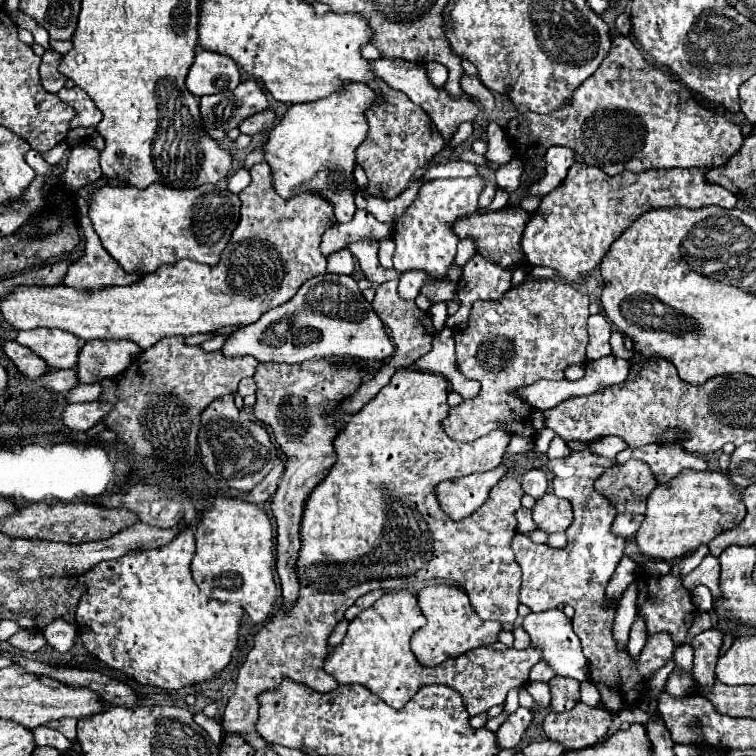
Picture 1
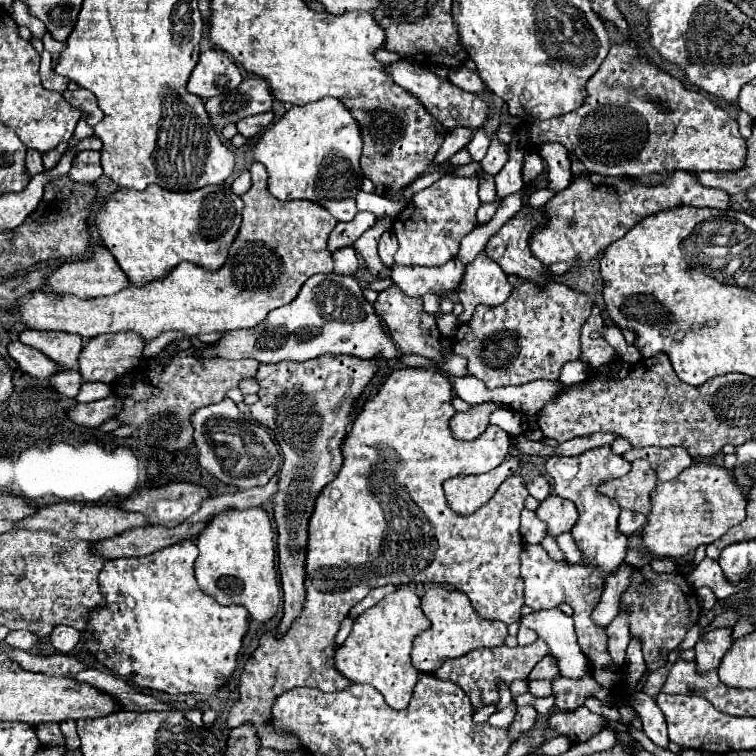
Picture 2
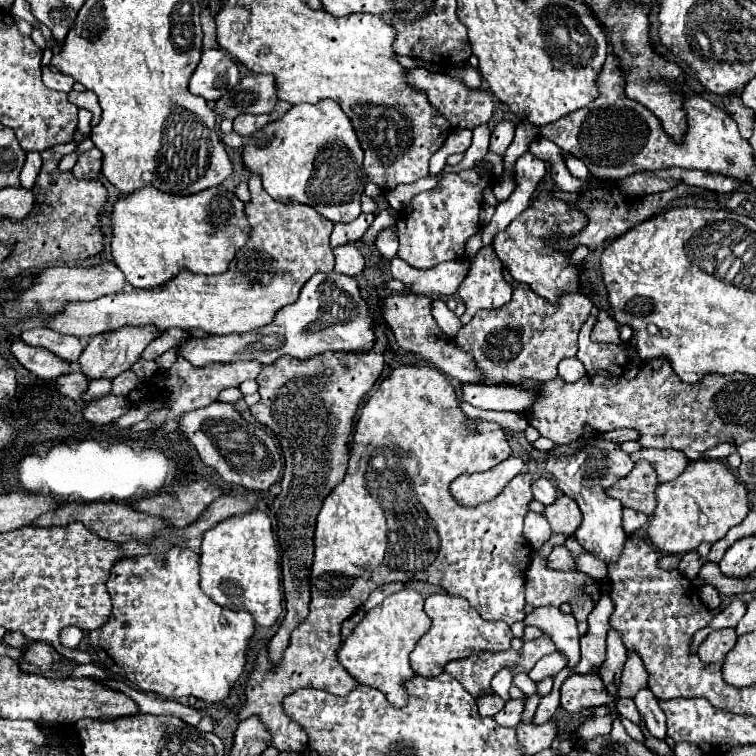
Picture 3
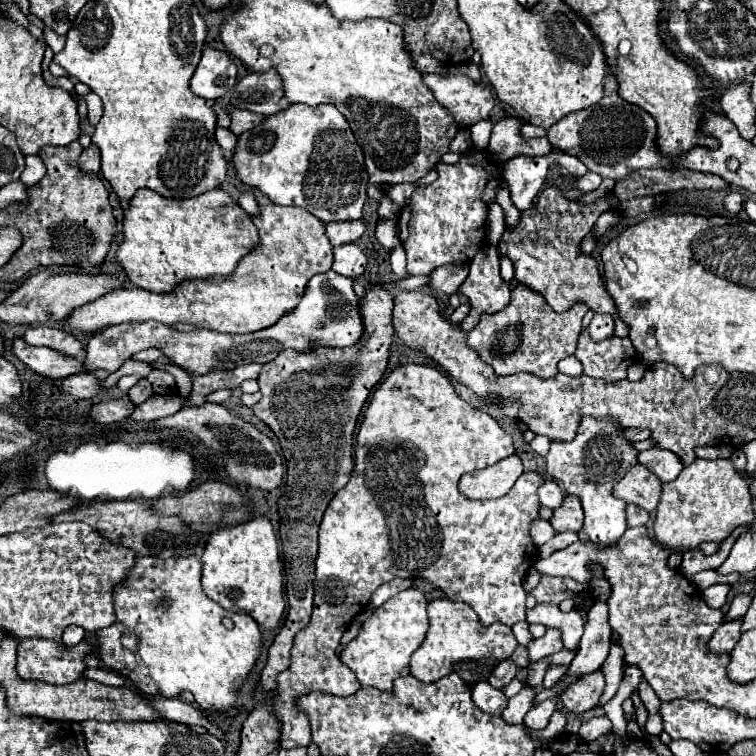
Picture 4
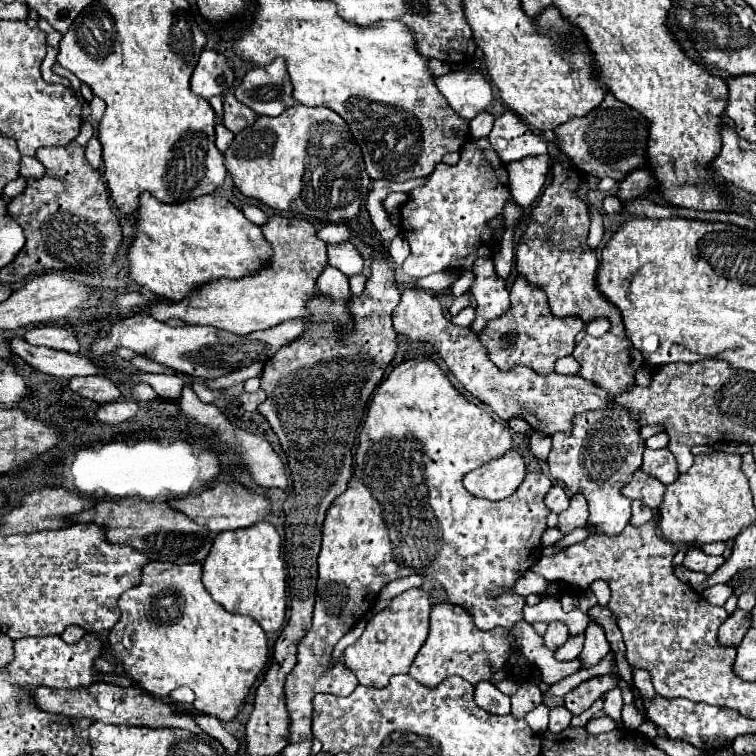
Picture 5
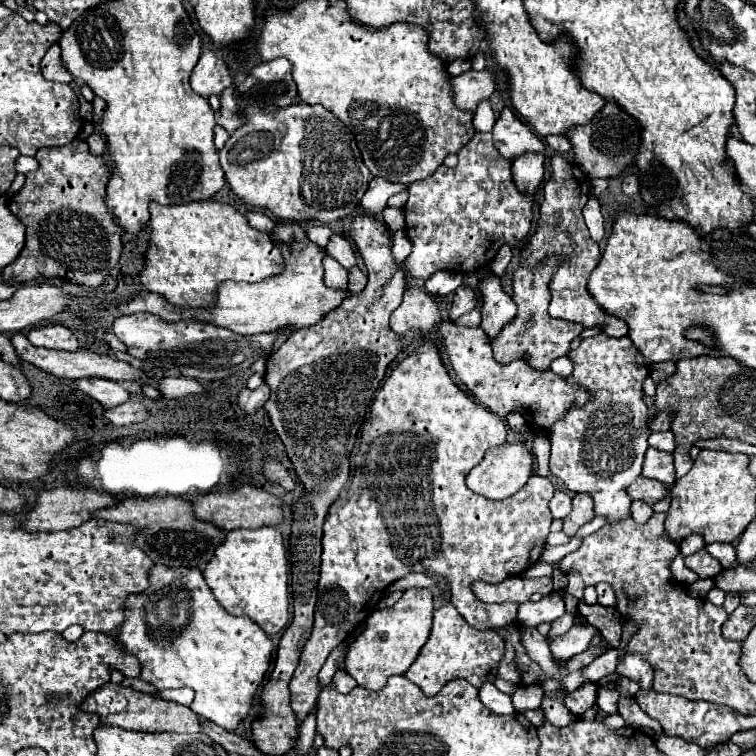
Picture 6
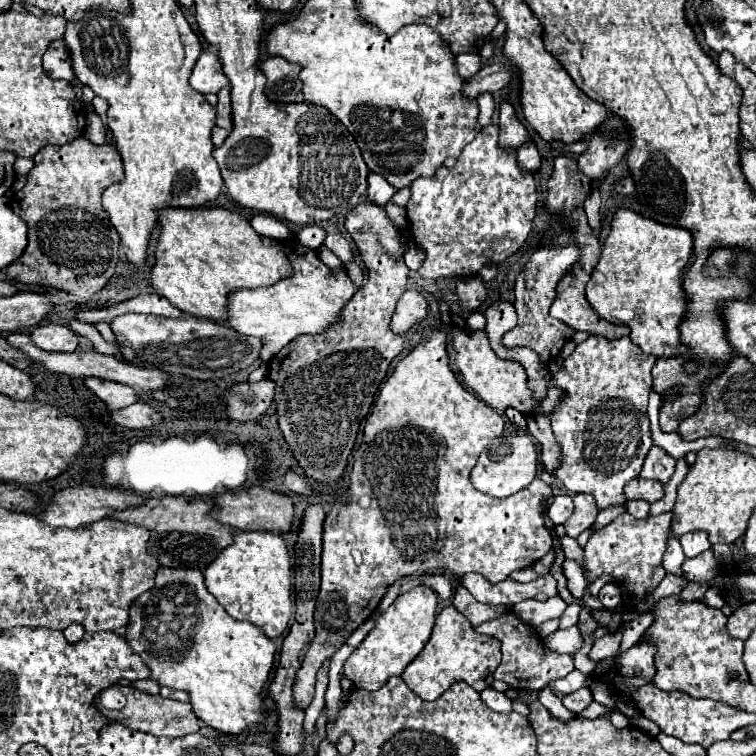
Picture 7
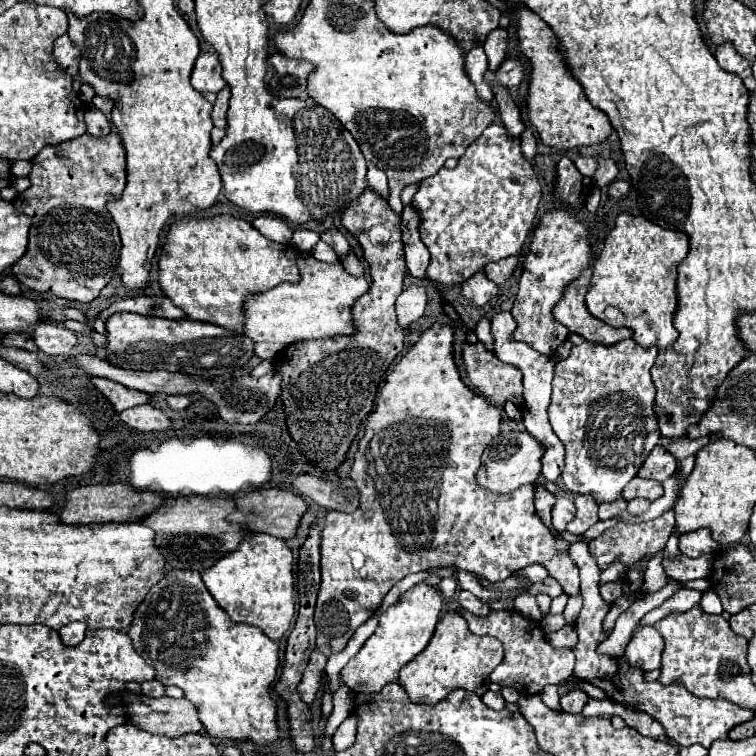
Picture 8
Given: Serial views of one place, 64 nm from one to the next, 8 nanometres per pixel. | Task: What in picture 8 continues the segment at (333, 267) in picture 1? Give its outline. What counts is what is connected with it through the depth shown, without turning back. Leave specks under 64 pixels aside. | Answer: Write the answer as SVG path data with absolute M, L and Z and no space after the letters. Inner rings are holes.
M328 230L328 232L320 234L320 238L322 238L328 246L332 246L332 250L338 254L338 258L348 256L350 250L352 250L350 244L348 244L348 240L346 240L346 236L344 236L342 232L338 232L338 230Z

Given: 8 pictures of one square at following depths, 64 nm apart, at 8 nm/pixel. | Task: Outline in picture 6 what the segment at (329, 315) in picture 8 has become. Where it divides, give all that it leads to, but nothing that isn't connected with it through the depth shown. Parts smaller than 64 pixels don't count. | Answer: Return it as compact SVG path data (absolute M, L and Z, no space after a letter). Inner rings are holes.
M292 220L276 222L272 230L272 240L282 252L282 272L276 276L268 276L258 284L248 282L232 282L224 280L216 290L216 304L208 308L182 308L184 316L190 316L200 322L210 322L222 328L228 328L240 336L260 334L260 332L274 332L284 326L292 326L294 330L316 324L324 314L338 308L348 292L336 292L324 286L324 266L322 260L326 256L324 248L310 242L304 226Z

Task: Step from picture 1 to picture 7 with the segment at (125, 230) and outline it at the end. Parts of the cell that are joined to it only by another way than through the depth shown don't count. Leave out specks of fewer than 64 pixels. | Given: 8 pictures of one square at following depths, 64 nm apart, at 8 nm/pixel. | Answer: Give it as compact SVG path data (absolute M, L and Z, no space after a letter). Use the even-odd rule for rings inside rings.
M162 208L158 212L160 238L156 246L156 260L150 270L150 286L156 294L170 300L172 306L188 312L192 316L214 318L218 322L226 320L226 296L236 288L258 288L274 284L284 276L292 274L292 266L284 254L282 242L258 234L250 222L226 208Z

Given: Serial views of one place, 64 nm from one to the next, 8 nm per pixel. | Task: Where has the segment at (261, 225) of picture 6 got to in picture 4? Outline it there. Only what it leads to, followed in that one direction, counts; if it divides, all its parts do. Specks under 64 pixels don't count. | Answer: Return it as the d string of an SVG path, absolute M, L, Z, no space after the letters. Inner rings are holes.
M246 190L246 192L242 192L242 194L240 194L238 204L240 204L240 206L242 206L250 216L258 212L258 208L256 208L256 200L254 200L254 194L252 194L250 190Z

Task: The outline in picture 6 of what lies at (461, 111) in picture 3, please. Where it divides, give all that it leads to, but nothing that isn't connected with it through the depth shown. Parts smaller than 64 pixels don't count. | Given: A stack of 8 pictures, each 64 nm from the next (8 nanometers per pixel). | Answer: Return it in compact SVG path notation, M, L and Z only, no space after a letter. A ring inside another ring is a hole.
M468 70L462 72L460 76L450 76L448 84L452 90L454 104L464 112L476 112L478 104L482 100L488 100L496 88L494 78L488 70L480 70L480 72Z

